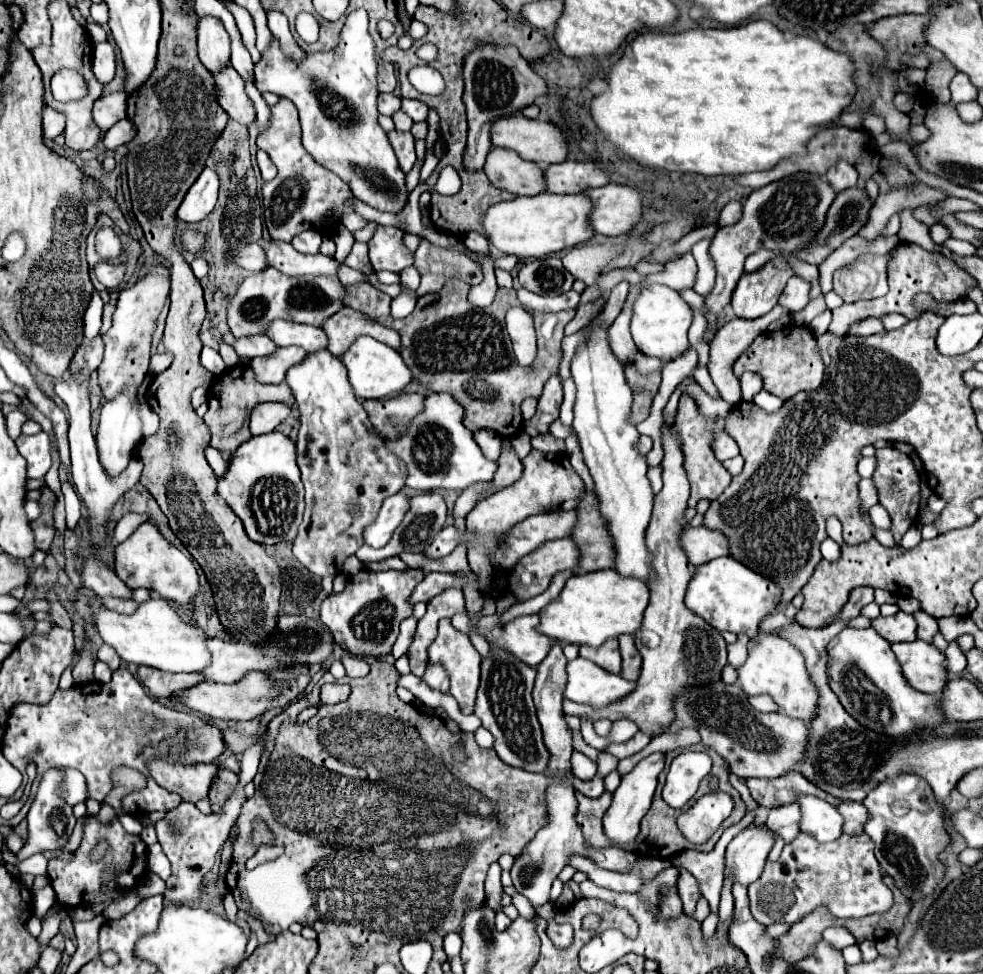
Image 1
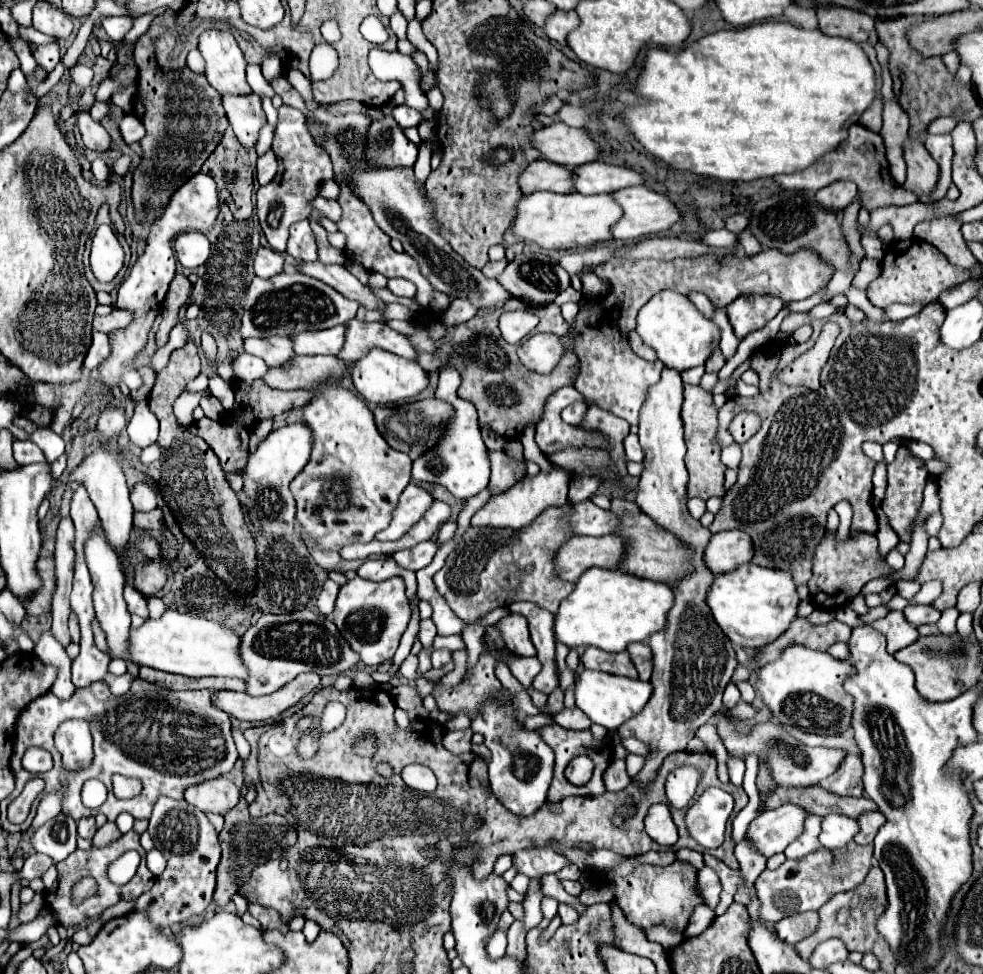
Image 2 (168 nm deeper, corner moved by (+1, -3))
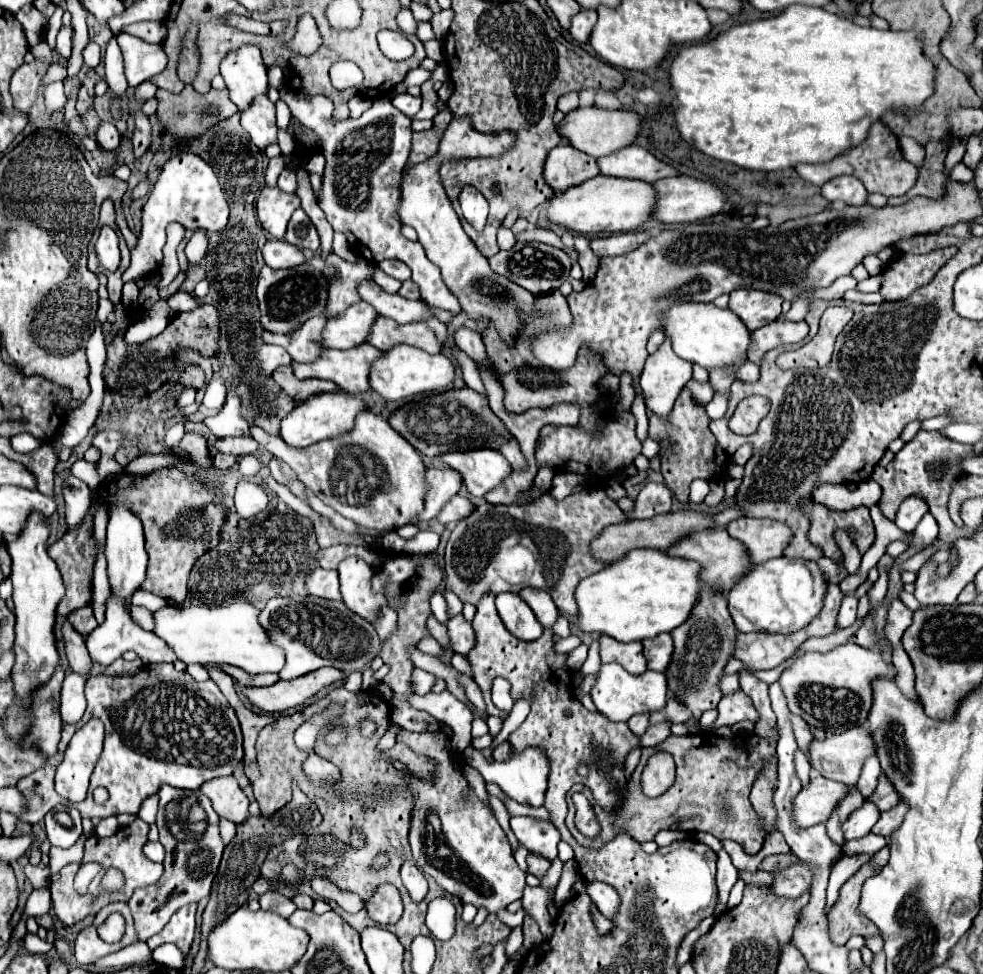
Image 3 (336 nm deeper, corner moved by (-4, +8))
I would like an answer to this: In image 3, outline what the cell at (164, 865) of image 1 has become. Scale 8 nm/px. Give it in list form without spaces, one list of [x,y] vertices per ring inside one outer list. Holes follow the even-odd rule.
[[[147,841],[145,847],[143,847],[143,853],[145,853],[151,861],[155,861],[155,863],[161,863],[163,857],[165,857],[165,849],[163,849],[163,845],[161,845],[159,841],[157,841],[157,843]]]

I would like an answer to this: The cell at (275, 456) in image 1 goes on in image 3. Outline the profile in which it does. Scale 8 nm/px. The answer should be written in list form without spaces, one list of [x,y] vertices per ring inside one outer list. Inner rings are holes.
[[[319,393],[311,395],[307,401],[299,403],[283,421],[281,421],[281,437],[291,447],[307,447],[323,439],[341,437],[343,433],[349,433],[355,425],[355,417],[365,411],[367,405],[363,399],[349,395],[349,393]]]

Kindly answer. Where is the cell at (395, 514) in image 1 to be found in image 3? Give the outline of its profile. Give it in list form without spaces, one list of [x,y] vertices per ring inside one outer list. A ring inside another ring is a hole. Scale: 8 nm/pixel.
[[[441,467],[441,469],[427,469],[427,497],[425,497],[425,511],[419,515],[419,521],[429,521],[439,515],[443,505],[459,493],[463,485],[463,477],[451,469],[451,467]]]

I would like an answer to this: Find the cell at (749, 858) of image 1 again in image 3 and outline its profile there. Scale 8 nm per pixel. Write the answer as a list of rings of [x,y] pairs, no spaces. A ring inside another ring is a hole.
[[[813,775],[811,783],[799,791],[793,805],[793,819],[799,827],[811,827],[825,823],[831,811],[845,799],[849,793],[845,783]]]

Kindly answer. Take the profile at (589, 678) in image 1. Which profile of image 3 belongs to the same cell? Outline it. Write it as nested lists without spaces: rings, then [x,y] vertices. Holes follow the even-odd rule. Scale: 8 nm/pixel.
[[[609,663],[609,665],[601,665],[591,697],[593,697],[597,711],[603,713],[609,721],[615,721],[615,723],[629,721],[633,715],[653,713],[665,707],[667,679],[663,673],[657,673],[657,671],[645,671],[643,675],[631,675],[619,663]]]

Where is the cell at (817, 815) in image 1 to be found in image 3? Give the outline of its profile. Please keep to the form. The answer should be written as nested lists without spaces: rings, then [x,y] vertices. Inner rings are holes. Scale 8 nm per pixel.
[[[865,801],[859,809],[855,809],[849,815],[849,819],[843,823],[843,833],[845,833],[847,841],[861,839],[861,837],[869,835],[871,833],[871,827],[877,823],[879,815],[881,815],[881,811],[871,801]]]

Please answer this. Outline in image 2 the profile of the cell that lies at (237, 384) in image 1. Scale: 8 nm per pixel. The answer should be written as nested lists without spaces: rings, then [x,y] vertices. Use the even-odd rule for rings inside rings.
[[[236,380],[234,392],[236,392],[236,402],[232,410],[228,410],[222,416],[222,420],[214,422],[214,420],[204,418],[202,422],[196,422],[196,434],[204,438],[210,444],[210,448],[216,452],[224,472],[240,472],[244,468],[246,456],[248,456],[248,434],[254,422],[264,420],[264,418],[274,418],[292,408],[302,408],[310,400],[308,390],[272,390],[262,380],[254,380],[252,384],[244,380]]]

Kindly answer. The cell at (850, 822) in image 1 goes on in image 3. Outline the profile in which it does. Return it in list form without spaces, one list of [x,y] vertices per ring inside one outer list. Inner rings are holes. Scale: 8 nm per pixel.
[[[901,801],[895,809],[883,811],[883,813],[881,813],[881,817],[879,817],[879,821],[877,821],[877,823],[875,823],[875,827],[873,827],[873,833],[883,835],[883,837],[891,837],[891,833],[895,833],[895,831],[901,827],[903,817],[905,817],[905,813],[907,813],[907,809],[909,809],[909,805]]]

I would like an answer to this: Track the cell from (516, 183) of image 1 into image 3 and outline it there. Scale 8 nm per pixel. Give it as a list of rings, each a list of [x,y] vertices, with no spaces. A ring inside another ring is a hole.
[[[557,145],[547,155],[543,175],[545,181],[555,189],[555,193],[563,193],[569,187],[581,185],[583,181],[597,177],[599,167],[593,157],[579,153],[575,147]]]

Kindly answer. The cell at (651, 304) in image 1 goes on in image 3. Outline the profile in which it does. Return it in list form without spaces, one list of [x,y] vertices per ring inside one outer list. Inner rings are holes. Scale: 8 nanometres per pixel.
[[[677,303],[663,315],[663,321],[665,333],[673,341],[673,351],[703,369],[737,367],[747,357],[751,333],[731,309],[719,309],[713,303]]]

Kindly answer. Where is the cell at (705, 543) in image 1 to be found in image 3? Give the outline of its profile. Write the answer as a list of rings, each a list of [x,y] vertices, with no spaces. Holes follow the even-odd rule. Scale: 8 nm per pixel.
[[[741,517],[737,521],[731,521],[727,525],[727,531],[731,537],[735,537],[747,545],[749,557],[755,565],[781,557],[785,547],[793,539],[791,529],[773,519]]]

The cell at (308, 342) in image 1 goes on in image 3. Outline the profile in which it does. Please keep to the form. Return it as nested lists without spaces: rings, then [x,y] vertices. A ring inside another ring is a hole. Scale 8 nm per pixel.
[[[365,301],[353,305],[343,317],[331,319],[323,333],[323,343],[333,349],[353,349],[367,341],[371,325],[379,313]]]

